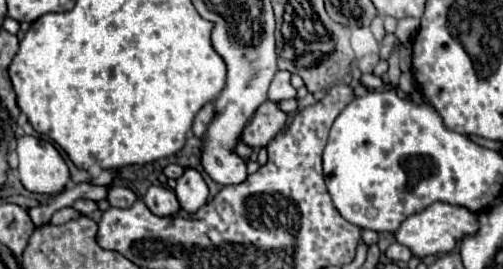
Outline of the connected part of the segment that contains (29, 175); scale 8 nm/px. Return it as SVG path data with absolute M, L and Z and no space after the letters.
M23 135L17 139L19 179L27 191L59 193L69 181L69 169L55 145L47 139Z

